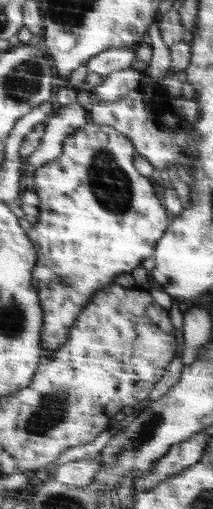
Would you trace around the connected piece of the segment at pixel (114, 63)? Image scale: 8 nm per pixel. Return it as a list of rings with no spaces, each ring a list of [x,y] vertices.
[[[130,46],[108,48],[86,62],[91,81],[96,81],[110,73],[131,68],[137,61],[137,53]]]

